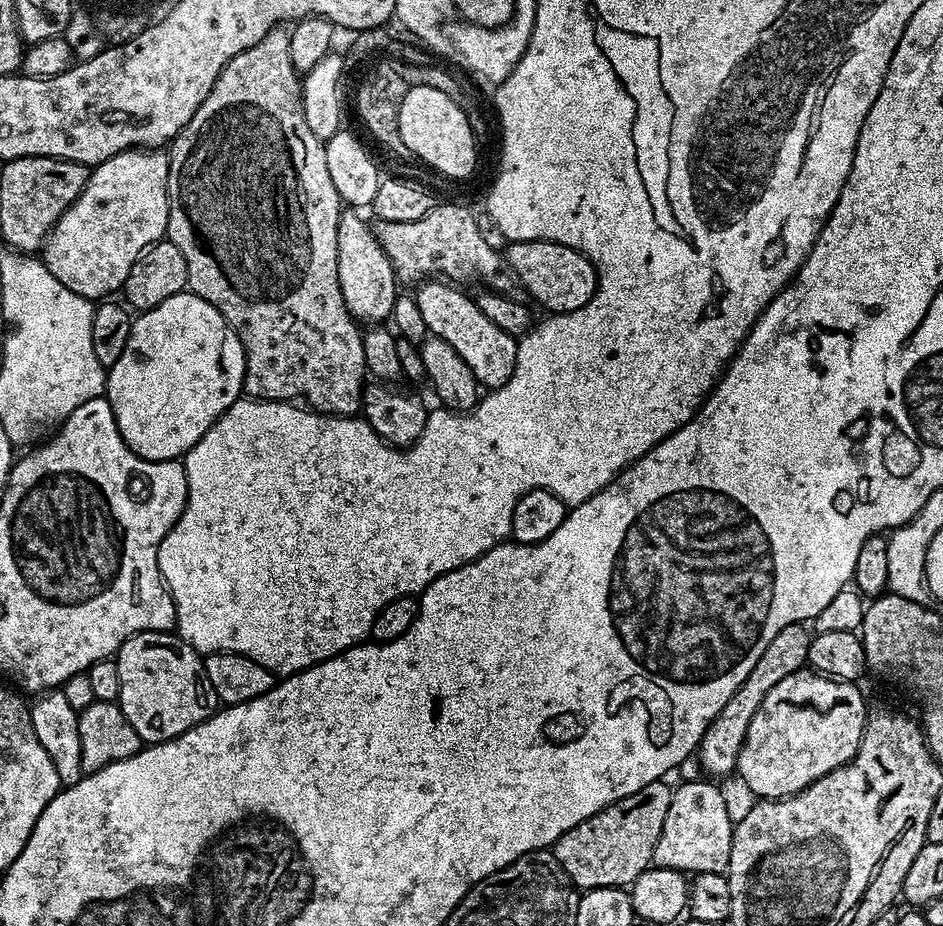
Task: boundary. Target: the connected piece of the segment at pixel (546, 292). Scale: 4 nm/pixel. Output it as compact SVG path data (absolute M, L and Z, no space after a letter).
M521 240L507 245L506 259L516 271L528 295L552 314L573 312L592 300L596 293L596 267L577 248L549 240Z

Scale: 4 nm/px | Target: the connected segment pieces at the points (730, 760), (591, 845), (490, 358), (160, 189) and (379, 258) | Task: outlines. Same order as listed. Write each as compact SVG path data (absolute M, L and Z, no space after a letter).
M803 623L782 626L782 630L778 630L778 635L770 641L770 646L762 650L762 658L754 662L754 670L746 674L746 682L742 682L742 686L734 690L734 698L730 698L730 702L722 706L718 718L710 722L698 749L699 766L709 777L728 776L731 772L733 775L737 771L736 763L746 742L750 718L758 714L758 706L762 706L762 698L766 698L766 694L770 694L770 690L774 690L774 686L782 682L782 678L790 678L790 674L801 671L807 665L812 636L804 628L807 627Z
M659 779L642 786L634 794L608 804L601 812L578 822L578 826L566 830L566 834L556 839L550 851L573 888L624 888L653 867L654 846L658 846L662 822L666 822L666 810L670 810L674 791L671 783L664 783L668 782Z
M424 282L415 289L414 295L429 333L450 342L450 346L458 350L462 362L474 370L474 378L481 386L488 390L501 388L514 374L517 337L498 330L498 326L478 310L475 299L464 292L467 291L448 282Z
M129 150L119 152L117 156L111 156L106 162L95 165L91 169L86 186L82 190L80 197L68 207L58 218L58 222L52 227L52 231L48 233L48 239L44 241L42 249L42 259L46 270L50 270L50 274L54 274L54 278L58 278L58 282L62 282L62 286L66 286L66 290L74 290L74 294L82 294L93 302L99 301L101 298L111 297L113 294L119 293L126 282L126 274L130 274L130 266L134 266L134 262L148 248L152 247L157 240L161 239L168 231L168 153L164 150Z
M344 210L340 214L340 221L336 227L338 230L338 286L342 290L342 302L346 302L346 310L353 320L364 326L380 326L391 317L392 307L398 295L398 281L390 258L378 242L373 225L371 223L368 225L360 216L363 215L356 210Z

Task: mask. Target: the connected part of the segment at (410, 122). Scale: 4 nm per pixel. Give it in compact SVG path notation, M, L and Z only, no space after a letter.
M431 86L409 88L406 98L402 98L398 122L405 149L425 160L430 167L437 168L442 175L460 180L475 170L478 137L464 110L446 98L442 90L433 90Z

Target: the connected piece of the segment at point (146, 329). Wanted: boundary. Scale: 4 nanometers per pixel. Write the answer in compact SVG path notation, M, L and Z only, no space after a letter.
M185 290L174 294L174 298L166 298L166 302L162 302L150 310L139 313L133 319L130 338L126 342L126 350L122 350L122 355L119 356L118 362L114 362L114 366L107 369L106 395L110 406L114 410L114 418L116 419L118 430L122 434L126 446L130 446L130 450L134 450L134 454L138 454L143 460L180 460L202 439L206 434L206 430L210 430L214 426L216 419L235 400L241 399L242 393L244 392L245 370L246 358L244 357L244 347L238 338L238 334L228 325L226 318L222 318L220 311L214 306L210 306L210 302L206 302L192 292Z

